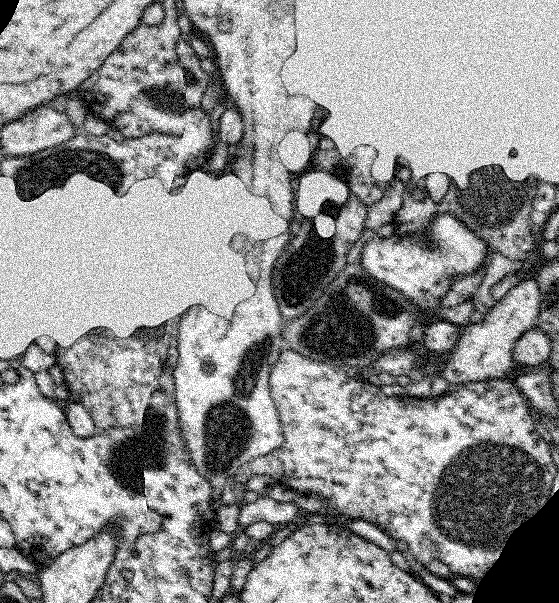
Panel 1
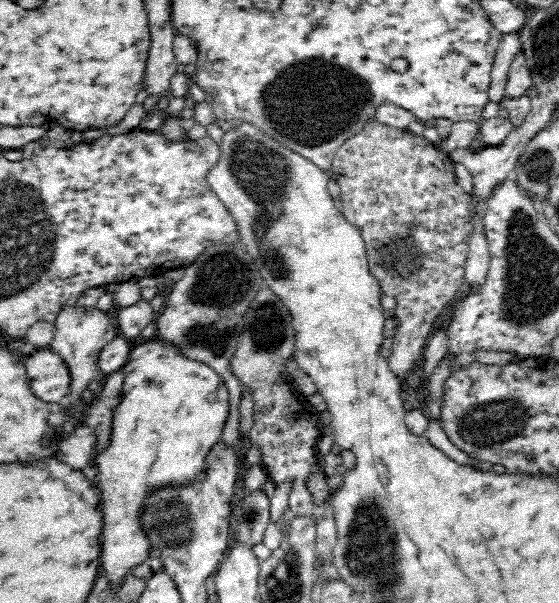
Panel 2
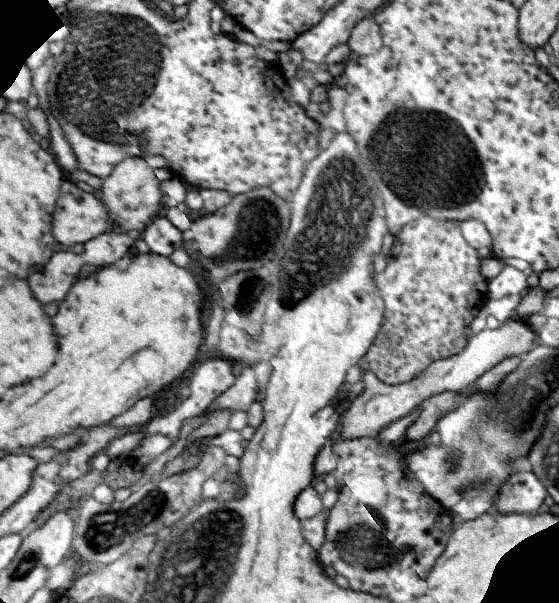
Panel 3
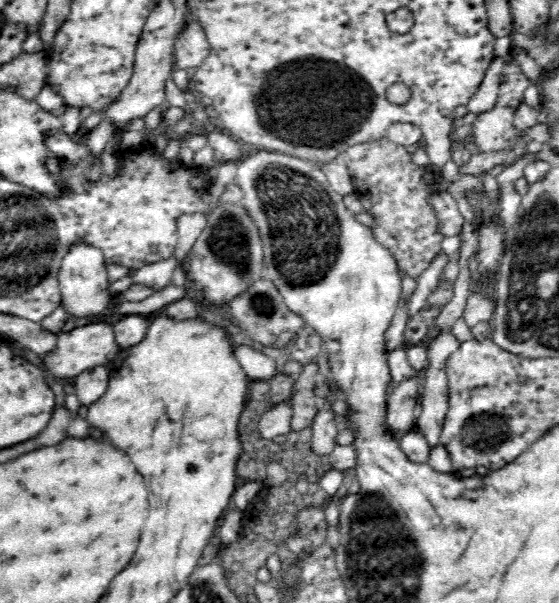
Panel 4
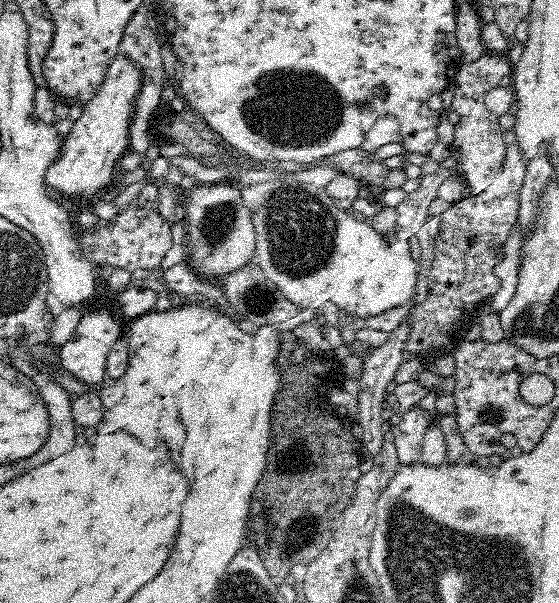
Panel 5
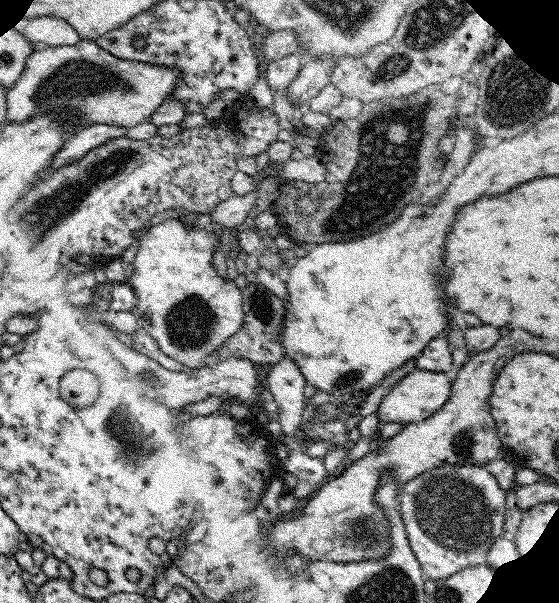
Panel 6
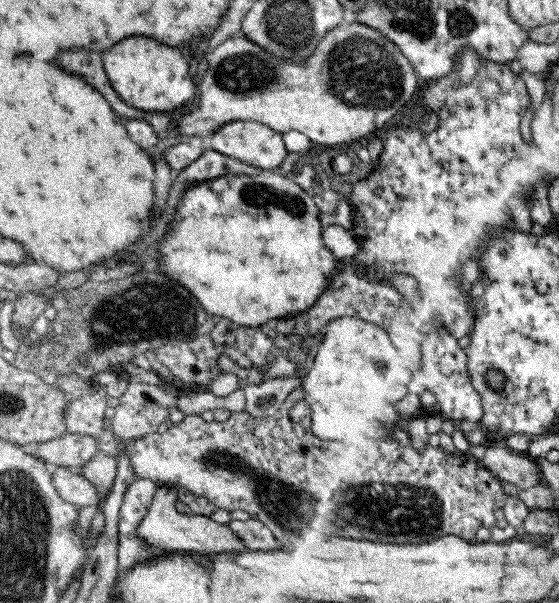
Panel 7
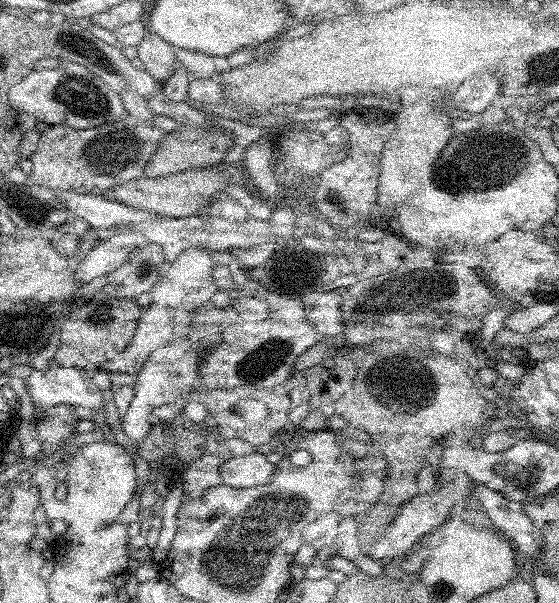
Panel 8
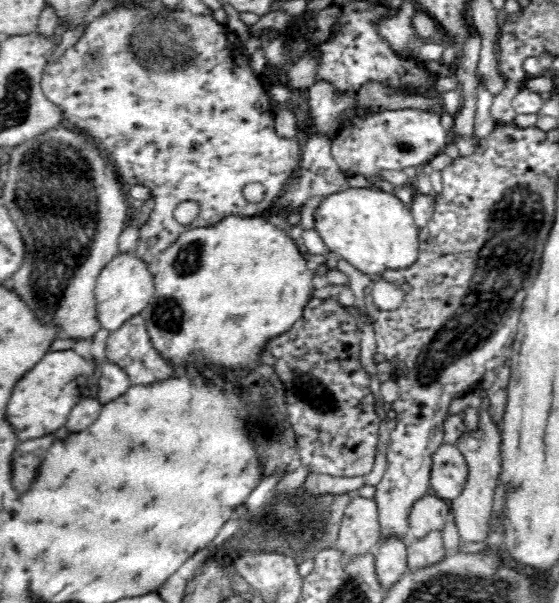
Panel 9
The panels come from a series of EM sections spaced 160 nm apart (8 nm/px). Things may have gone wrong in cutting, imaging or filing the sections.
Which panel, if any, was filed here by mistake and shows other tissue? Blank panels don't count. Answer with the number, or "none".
8

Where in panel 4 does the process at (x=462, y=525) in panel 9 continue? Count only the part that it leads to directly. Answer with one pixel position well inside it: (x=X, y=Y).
(x=547, y=308)

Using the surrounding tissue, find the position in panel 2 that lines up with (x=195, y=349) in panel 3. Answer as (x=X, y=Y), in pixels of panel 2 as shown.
(x=232, y=388)

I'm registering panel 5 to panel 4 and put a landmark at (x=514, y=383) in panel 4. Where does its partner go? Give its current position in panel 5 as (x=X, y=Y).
(x=528, y=362)

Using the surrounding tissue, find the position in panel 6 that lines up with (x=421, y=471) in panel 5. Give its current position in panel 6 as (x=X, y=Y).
(x=298, y=76)

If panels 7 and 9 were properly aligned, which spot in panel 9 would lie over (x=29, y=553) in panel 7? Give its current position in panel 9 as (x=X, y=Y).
(x=488, y=578)

